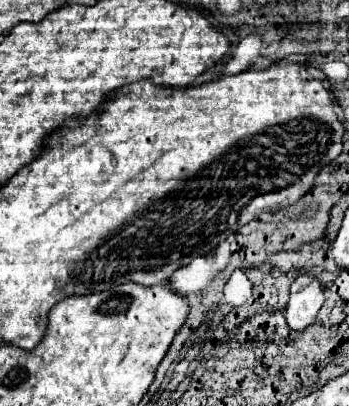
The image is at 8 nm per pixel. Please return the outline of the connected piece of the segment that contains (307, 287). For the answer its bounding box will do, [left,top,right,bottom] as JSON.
[285,276,325,332]

